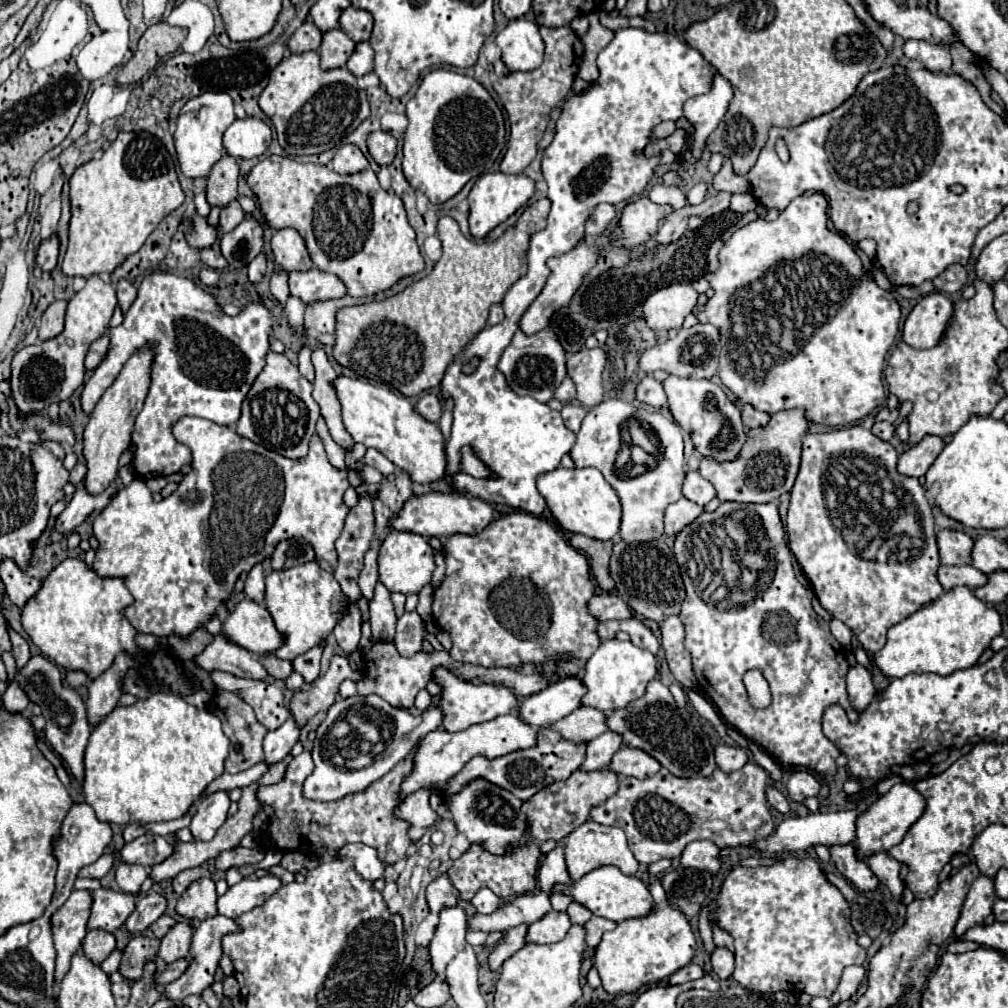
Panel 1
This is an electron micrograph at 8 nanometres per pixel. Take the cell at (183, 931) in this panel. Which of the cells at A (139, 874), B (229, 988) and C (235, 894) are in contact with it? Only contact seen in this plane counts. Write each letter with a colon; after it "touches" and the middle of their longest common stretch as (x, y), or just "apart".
A: apart
B: apart
C: apart

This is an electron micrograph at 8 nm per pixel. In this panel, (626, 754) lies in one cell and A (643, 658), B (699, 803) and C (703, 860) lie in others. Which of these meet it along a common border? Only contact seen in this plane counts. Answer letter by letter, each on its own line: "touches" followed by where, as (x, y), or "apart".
A: apart
B: touches (640, 778)
C: apart

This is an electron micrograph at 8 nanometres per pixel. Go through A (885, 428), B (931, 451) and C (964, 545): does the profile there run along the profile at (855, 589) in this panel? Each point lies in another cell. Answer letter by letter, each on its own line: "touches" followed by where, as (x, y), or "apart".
A: touches (878, 436)
B: touches (902, 473)
C: touches (937, 548)

